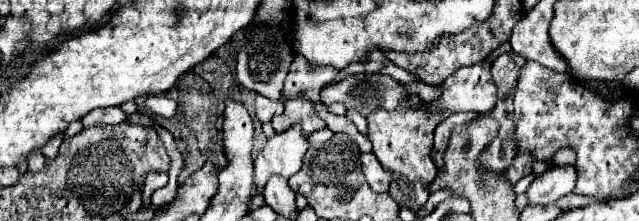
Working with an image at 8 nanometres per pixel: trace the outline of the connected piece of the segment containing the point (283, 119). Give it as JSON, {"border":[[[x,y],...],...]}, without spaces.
{"border":[[[285,101],[285,113],[279,117],[273,117],[273,129],[275,133],[283,133],[293,125],[301,125],[303,135],[311,135],[317,129],[325,129],[325,121],[321,121],[311,105],[311,101]]]}

